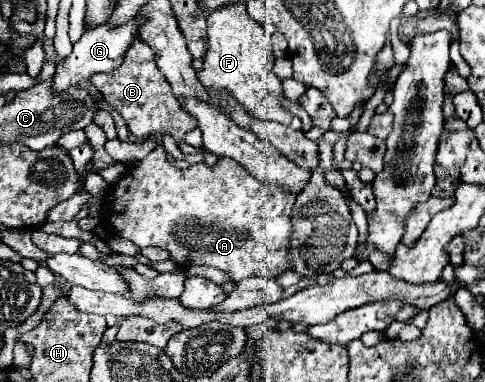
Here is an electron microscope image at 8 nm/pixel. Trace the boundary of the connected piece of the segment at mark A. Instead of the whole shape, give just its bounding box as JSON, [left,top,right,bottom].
[104,152,296,282]

